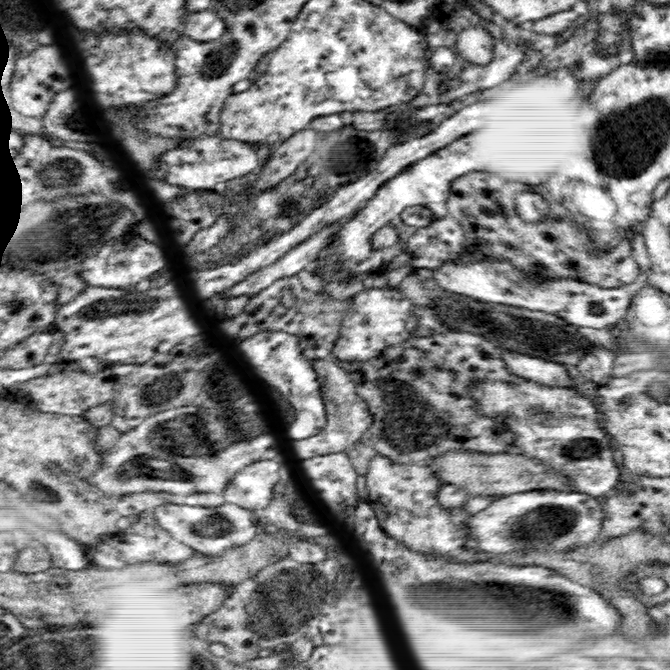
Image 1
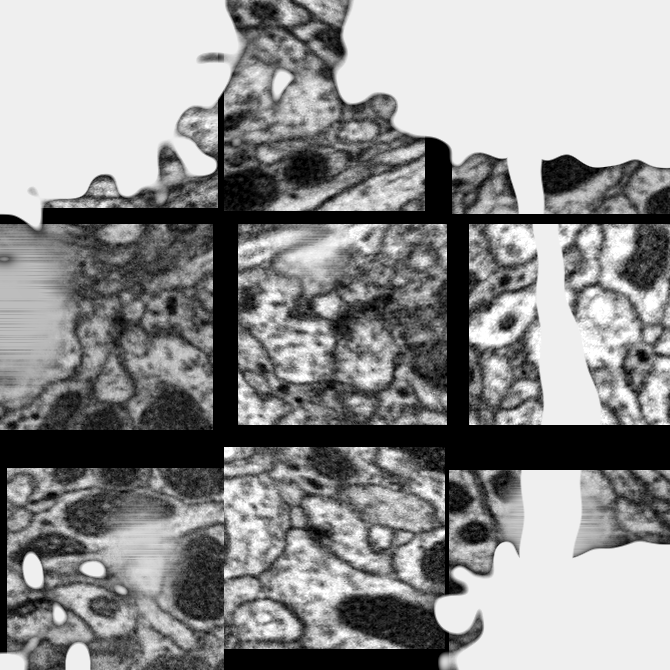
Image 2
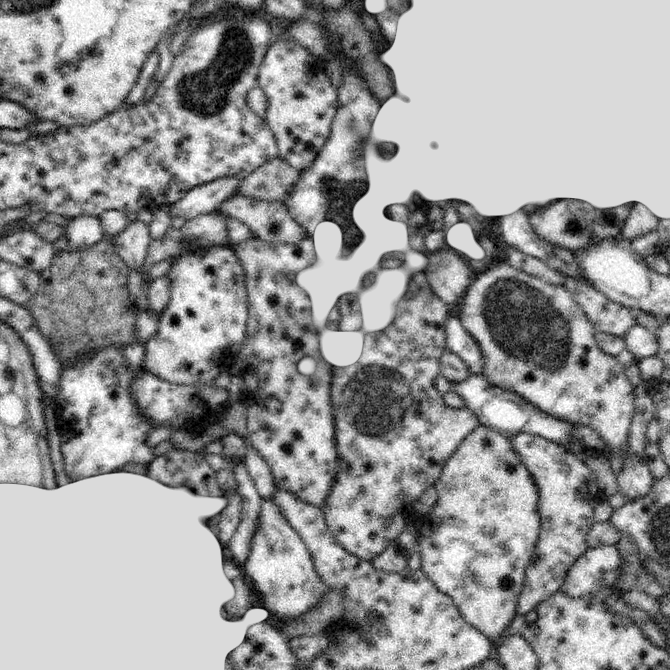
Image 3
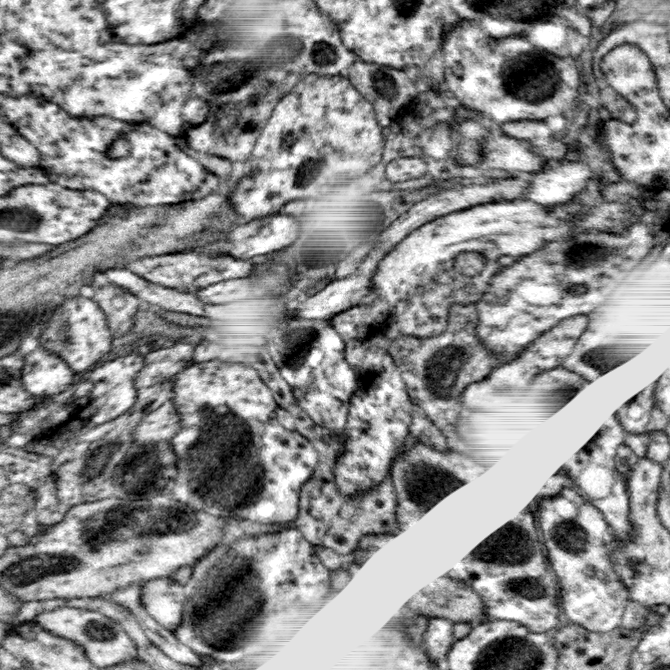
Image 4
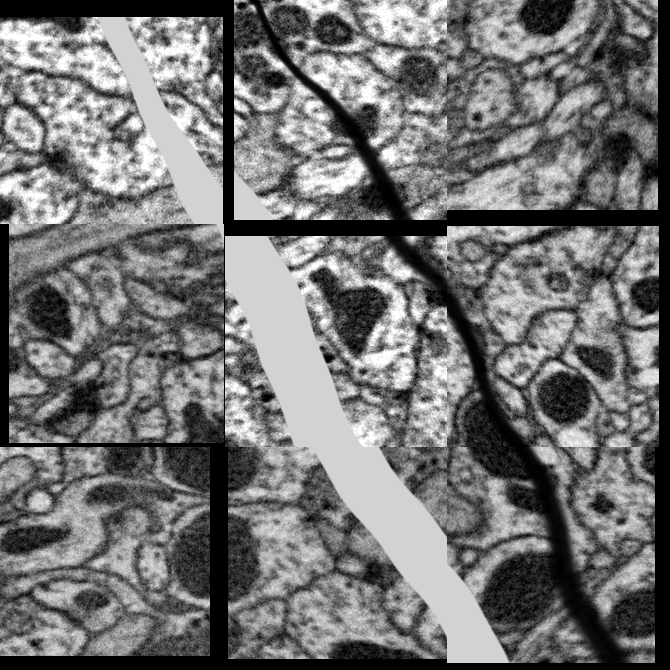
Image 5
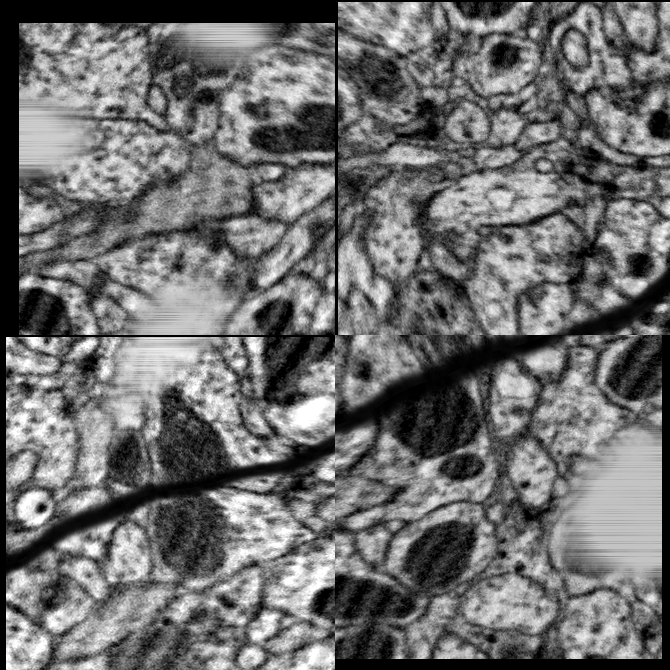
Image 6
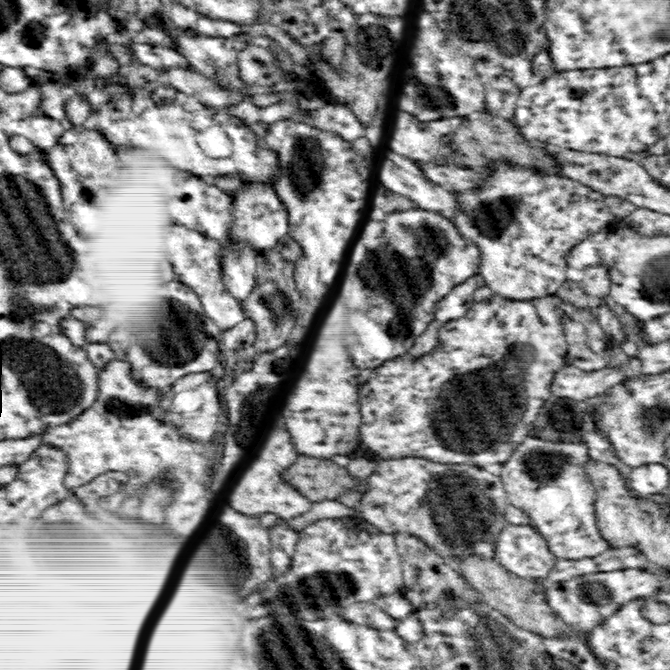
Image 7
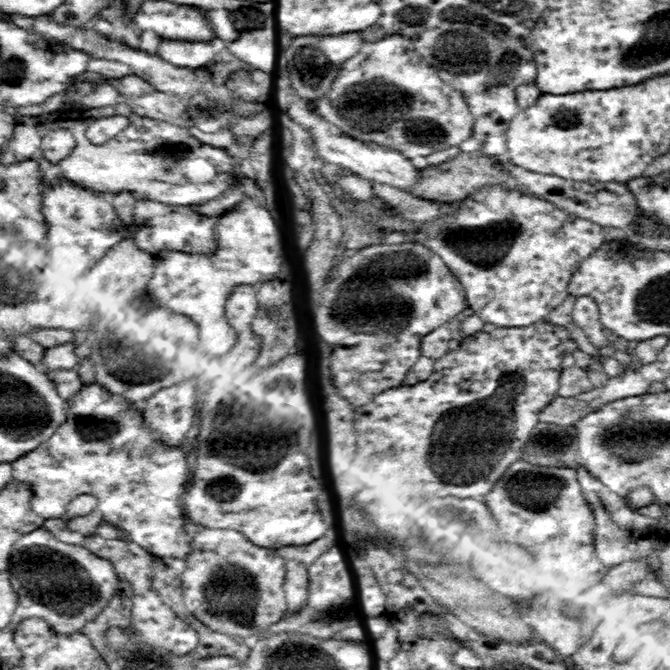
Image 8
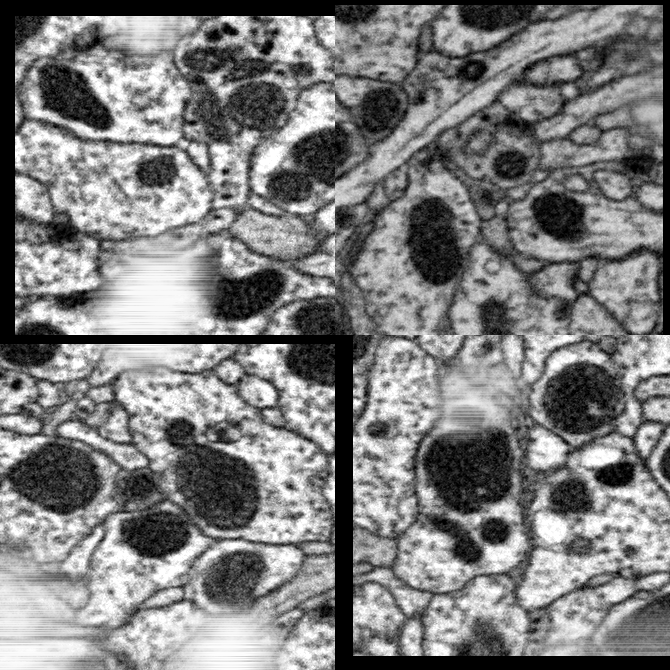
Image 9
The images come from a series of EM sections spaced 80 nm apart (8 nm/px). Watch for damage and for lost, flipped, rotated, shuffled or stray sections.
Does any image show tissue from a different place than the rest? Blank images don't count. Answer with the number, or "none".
3

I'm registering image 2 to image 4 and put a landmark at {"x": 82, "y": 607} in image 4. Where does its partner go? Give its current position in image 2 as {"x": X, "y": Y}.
{"x": 79, "y": 585}

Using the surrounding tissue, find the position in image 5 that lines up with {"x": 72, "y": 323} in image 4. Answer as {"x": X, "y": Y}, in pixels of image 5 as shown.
{"x": 59, "y": 303}

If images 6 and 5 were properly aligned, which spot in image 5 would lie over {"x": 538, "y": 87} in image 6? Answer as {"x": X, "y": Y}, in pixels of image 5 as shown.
{"x": 594, "y": 33}

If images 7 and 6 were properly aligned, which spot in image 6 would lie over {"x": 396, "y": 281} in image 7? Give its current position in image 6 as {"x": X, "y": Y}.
{"x": 301, "y": 341}

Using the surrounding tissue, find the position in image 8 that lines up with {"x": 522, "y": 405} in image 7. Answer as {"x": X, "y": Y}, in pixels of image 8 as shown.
{"x": 508, "y": 434}

